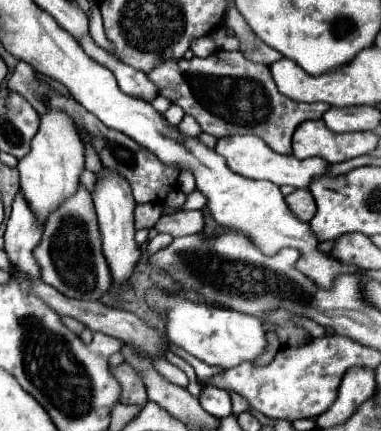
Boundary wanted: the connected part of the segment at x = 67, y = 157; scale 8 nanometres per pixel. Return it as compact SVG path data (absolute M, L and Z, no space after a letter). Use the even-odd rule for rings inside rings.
M60 110L44 114L40 130L30 144L30 152L16 168L20 172L20 192L24 200L28 200L28 206L32 206L36 220L44 226L48 214L52 214L52 210L56 210L64 198L70 198L70 194L74 194L80 186L80 174L84 170L84 144L78 138L72 118L68 114L60 114Z

